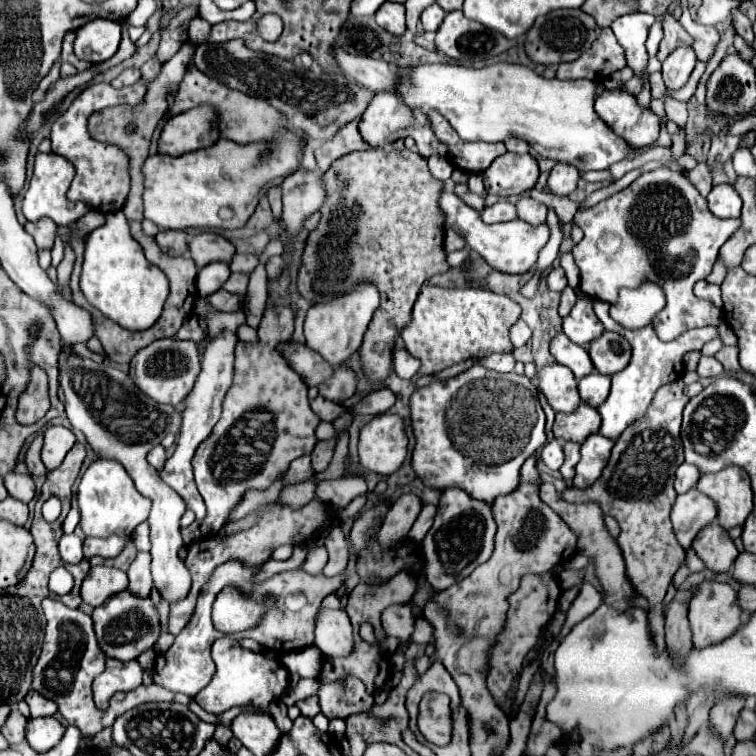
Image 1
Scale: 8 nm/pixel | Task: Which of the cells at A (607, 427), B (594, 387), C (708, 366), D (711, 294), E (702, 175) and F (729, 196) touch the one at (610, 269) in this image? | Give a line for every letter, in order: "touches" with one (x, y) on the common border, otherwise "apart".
A: touches (679, 334)
B: apart
C: apart
D: touches (703, 299)
E: touches (694, 186)
F: touches (717, 216)

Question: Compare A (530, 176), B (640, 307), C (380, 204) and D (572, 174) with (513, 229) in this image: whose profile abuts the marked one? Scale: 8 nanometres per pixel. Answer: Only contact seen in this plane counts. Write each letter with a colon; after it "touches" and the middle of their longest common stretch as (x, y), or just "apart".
A: apart
B: apart
C: touches (442, 210)
D: apart

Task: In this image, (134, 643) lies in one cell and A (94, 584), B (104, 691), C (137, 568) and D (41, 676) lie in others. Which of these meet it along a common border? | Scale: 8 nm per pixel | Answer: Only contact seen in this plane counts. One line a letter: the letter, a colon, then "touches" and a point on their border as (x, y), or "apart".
A: touches (110, 597)
B: touches (120, 660)
C: touches (137, 594)
D: touches (96, 637)

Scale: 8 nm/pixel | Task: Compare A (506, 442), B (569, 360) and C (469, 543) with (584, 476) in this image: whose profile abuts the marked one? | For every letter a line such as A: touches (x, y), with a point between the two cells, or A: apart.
A: apart
B: apart
C: apart

